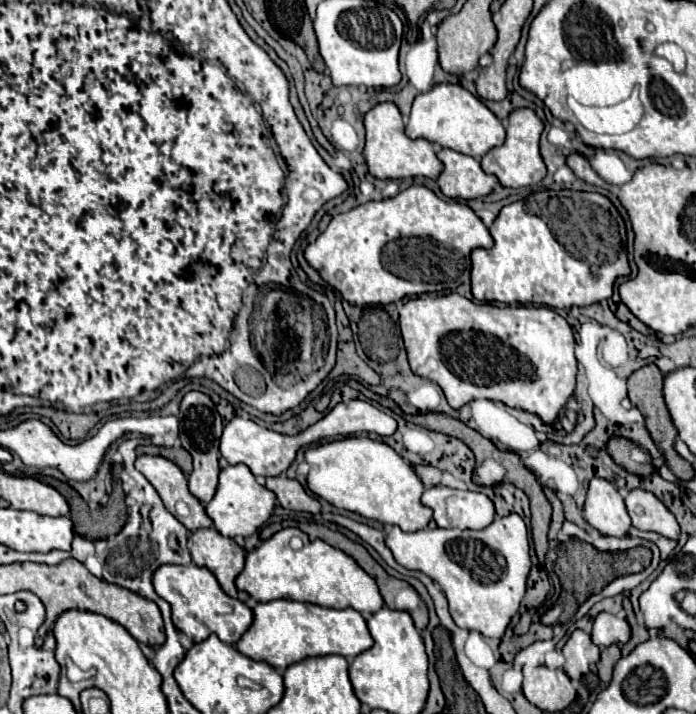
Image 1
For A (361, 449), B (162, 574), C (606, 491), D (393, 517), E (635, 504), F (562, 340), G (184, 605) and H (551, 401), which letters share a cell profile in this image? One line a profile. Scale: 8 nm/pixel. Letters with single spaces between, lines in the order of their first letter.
A D
B G
C
E
F H

